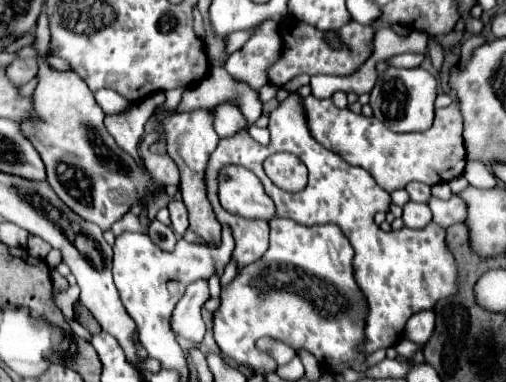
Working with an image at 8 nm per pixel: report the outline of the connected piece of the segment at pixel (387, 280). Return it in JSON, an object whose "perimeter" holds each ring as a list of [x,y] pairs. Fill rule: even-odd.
{"perimeter":[[[295,92],[289,94],[273,112],[269,120],[269,132],[271,132],[271,144],[261,146],[253,138],[249,138],[245,132],[219,140],[217,150],[213,152],[209,166],[207,166],[207,196],[213,204],[213,210],[217,214],[217,220],[221,224],[229,224],[235,238],[235,250],[233,258],[237,260],[239,268],[259,260],[265,250],[269,248],[269,222],[267,220],[247,220],[243,216],[229,214],[217,200],[215,192],[215,180],[219,168],[227,164],[245,166],[261,180],[265,186],[265,192],[275,202],[275,216],[279,218],[291,218],[305,226],[315,224],[337,224],[347,234],[351,246],[355,248],[355,280],[359,282],[367,304],[369,304],[369,316],[367,316],[367,338],[363,344],[363,350],[367,354],[389,348],[397,344],[397,340],[403,336],[403,328],[407,320],[421,312],[431,310],[441,298],[455,296],[459,292],[457,282],[457,260],[447,248],[445,242],[445,228],[439,228],[439,224],[429,222],[421,230],[411,230],[404,226],[401,230],[383,232],[375,222],[373,216],[377,212],[387,212],[391,204],[391,196],[373,180],[373,176],[359,168],[347,164],[341,156],[335,152],[329,152],[325,146],[319,146],[317,140],[311,136],[311,130],[305,120],[305,108],[303,98]],[[277,152],[289,152],[295,154],[309,170],[307,186],[299,192],[287,192],[277,188],[267,174],[263,172],[263,162],[267,156]]]}

